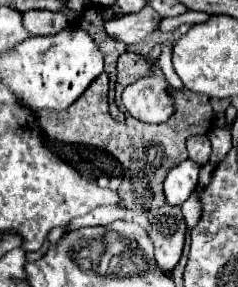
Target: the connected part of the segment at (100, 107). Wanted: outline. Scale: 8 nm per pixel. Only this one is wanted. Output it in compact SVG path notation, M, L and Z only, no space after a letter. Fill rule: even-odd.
M100 74L98 82L94 82L94 86L90 86L90 90L86 90L86 94L82 94L82 98L74 102L74 106L62 112L38 110L36 118L46 136L60 142L90 144L108 150L114 158L120 160L122 166L132 166L132 172L124 176L124 182L118 188L118 196L122 208L140 214L158 210L160 206L166 204L164 178L174 166L178 166L188 158L184 146L186 138L194 134L208 134L212 126L214 112L210 106L210 98L206 94L196 94L190 90L180 90L180 92L172 90L172 98L176 104L176 112L172 114L170 122L146 124L132 118L130 114L126 116L124 122L116 122L108 114L108 76Z

